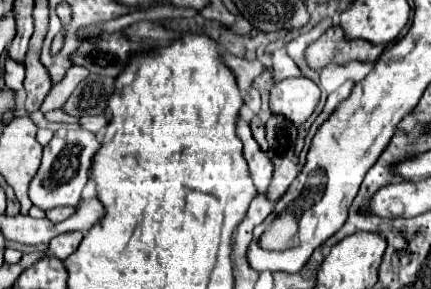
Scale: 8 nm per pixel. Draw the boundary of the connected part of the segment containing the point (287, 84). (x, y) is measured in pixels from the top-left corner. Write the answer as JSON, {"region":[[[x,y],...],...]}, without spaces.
{"region":[[[289,77],[273,85],[271,111],[291,119],[293,123],[305,123],[319,103],[319,87],[309,77]]]}

